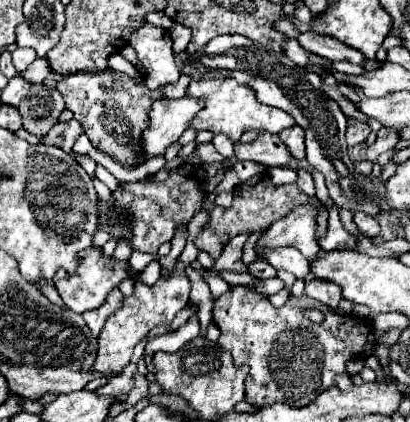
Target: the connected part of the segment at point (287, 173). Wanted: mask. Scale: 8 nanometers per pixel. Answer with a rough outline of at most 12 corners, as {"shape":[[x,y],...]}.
{"shape":[[270,167],[267,173],[274,185],[296,183],[297,172]]}

